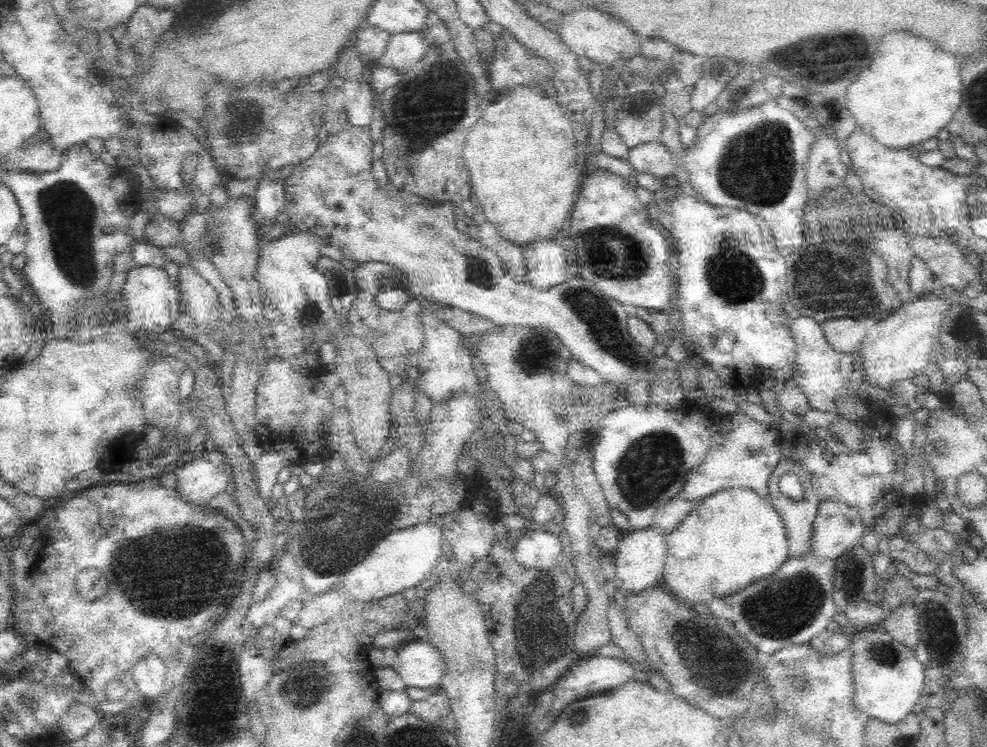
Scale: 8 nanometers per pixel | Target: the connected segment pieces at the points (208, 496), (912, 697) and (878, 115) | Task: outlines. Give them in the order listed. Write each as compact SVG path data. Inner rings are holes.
M207 459L182 464L176 474L176 491L186 502L205 506L218 494L231 489L231 481L220 466Z
M883 628L851 631L851 673L855 707L884 723L896 724L912 712L922 692L924 666L918 662L913 649L889 637Z
M890 32L882 38L874 62L870 62L870 66L862 70L862 76L850 84L845 107L855 118L856 125L886 148L898 151L918 146L950 124L958 110L962 98L958 60L958 56L938 50L932 42L910 32Z

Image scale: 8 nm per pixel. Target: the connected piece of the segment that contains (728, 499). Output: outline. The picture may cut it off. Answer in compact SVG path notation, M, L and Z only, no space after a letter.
M739 487L714 492L714 495L706 497L700 504L694 503L688 516L669 535L665 535L665 541L666 556L661 584L675 598L699 610L704 610L714 598L730 596L753 582L768 578L789 557L786 529L780 515L767 498Z

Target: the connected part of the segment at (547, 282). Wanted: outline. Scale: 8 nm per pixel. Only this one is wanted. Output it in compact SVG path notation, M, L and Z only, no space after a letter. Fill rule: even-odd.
M550 240L524 244L523 257L526 267L523 283L540 290L548 290L566 282L566 274L573 268L572 253L568 254L560 245Z

